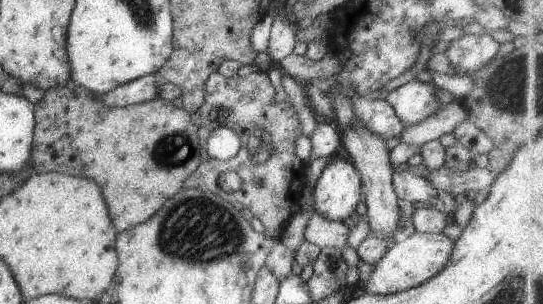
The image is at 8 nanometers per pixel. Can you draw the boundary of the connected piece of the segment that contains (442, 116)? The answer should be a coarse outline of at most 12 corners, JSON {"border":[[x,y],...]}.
{"border":[[463,101],[438,110],[413,126],[401,141],[421,146],[438,140],[469,118]]}

